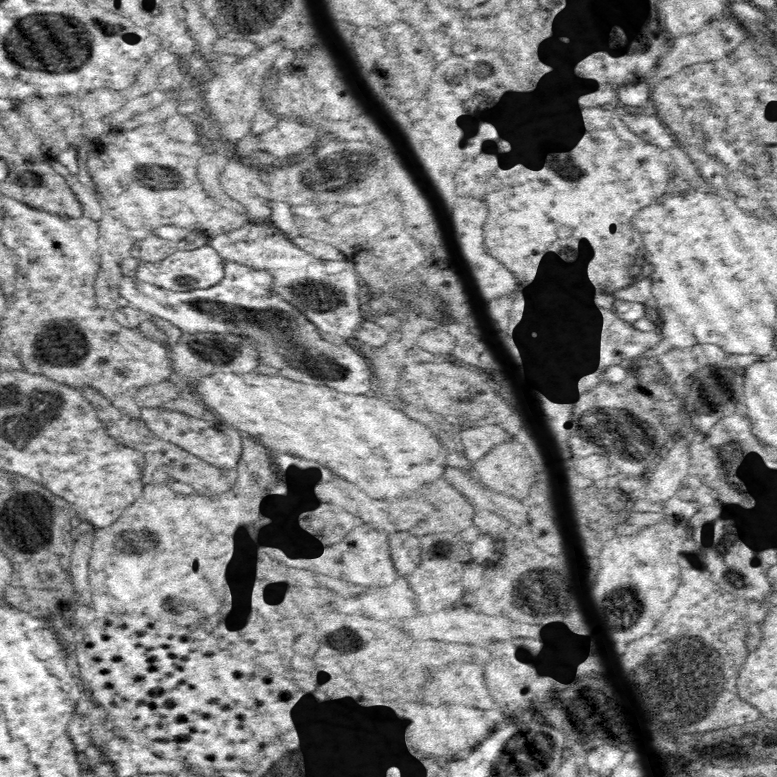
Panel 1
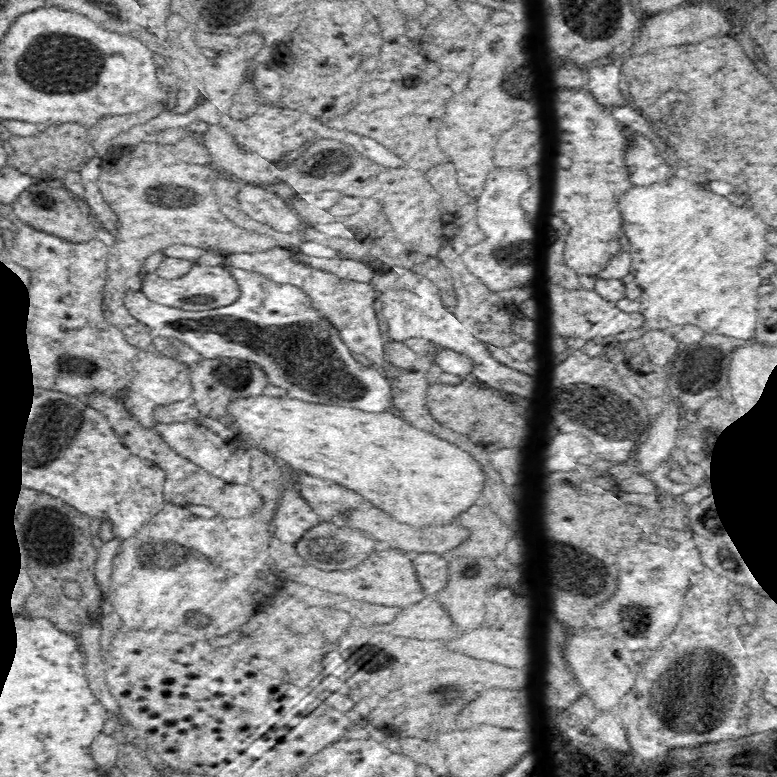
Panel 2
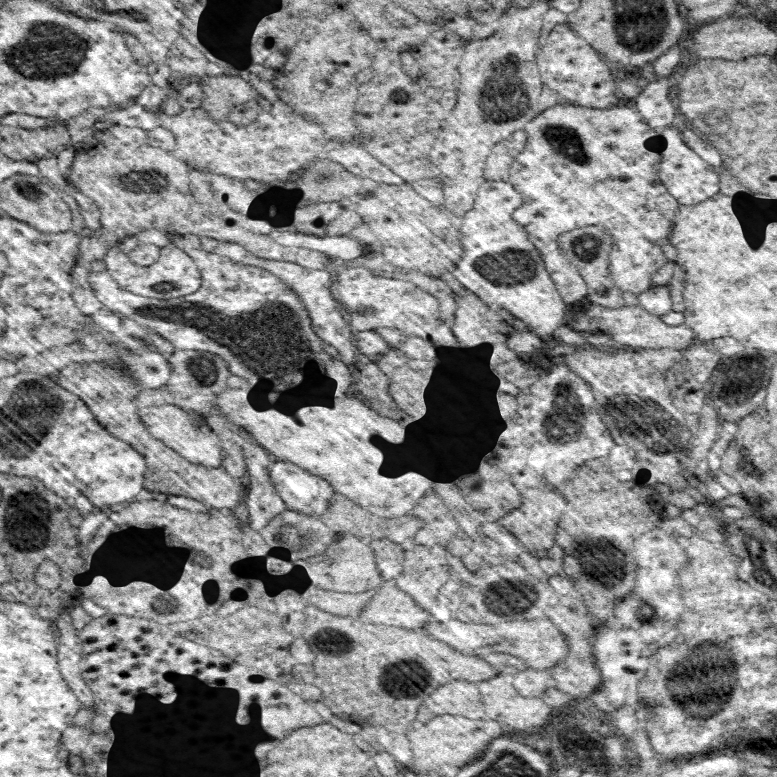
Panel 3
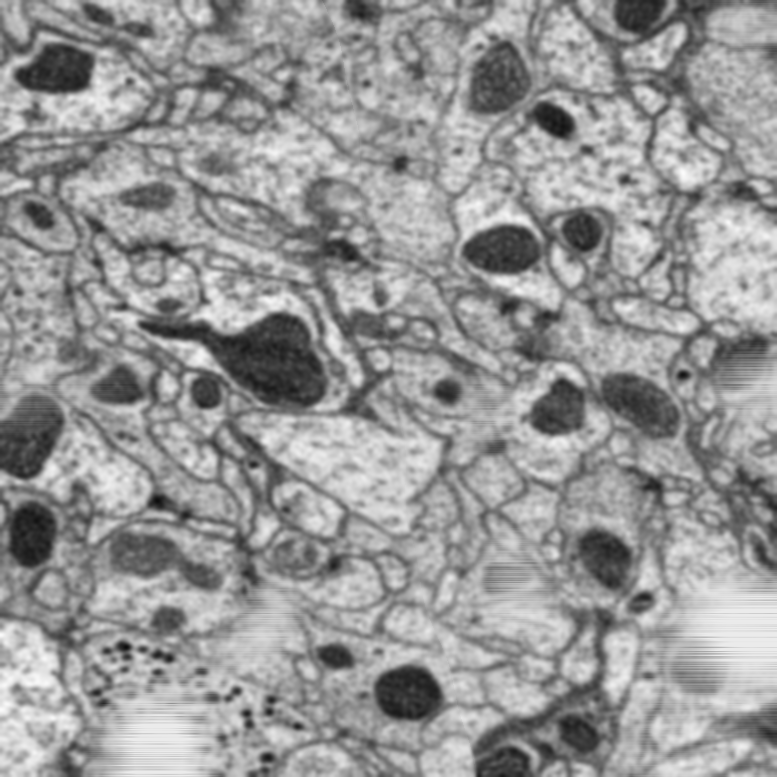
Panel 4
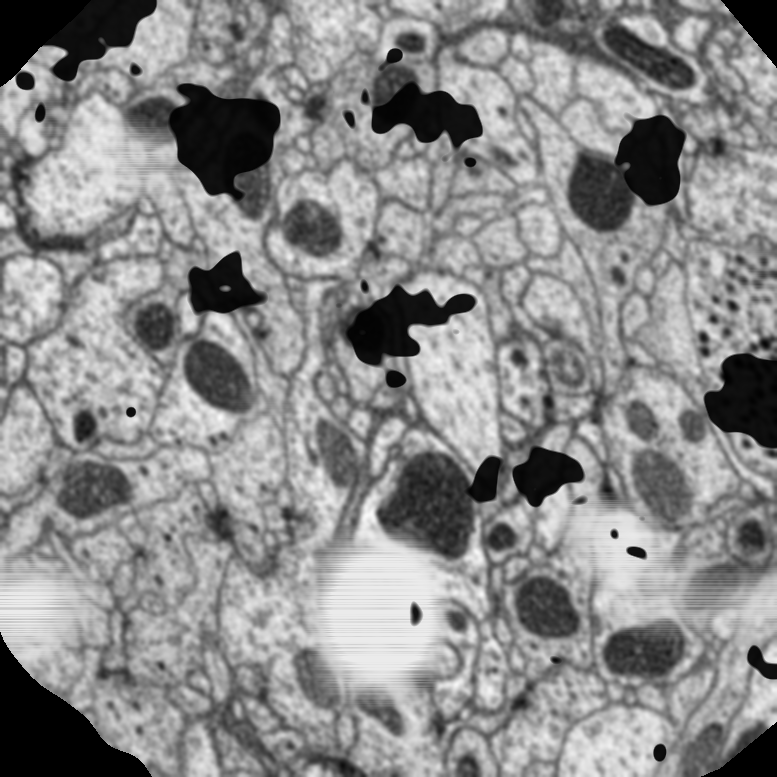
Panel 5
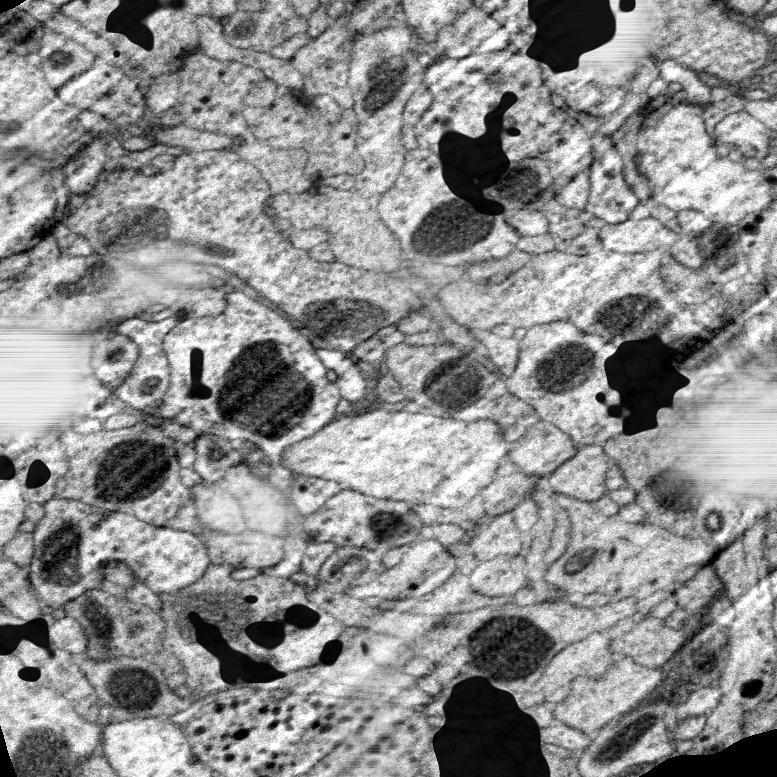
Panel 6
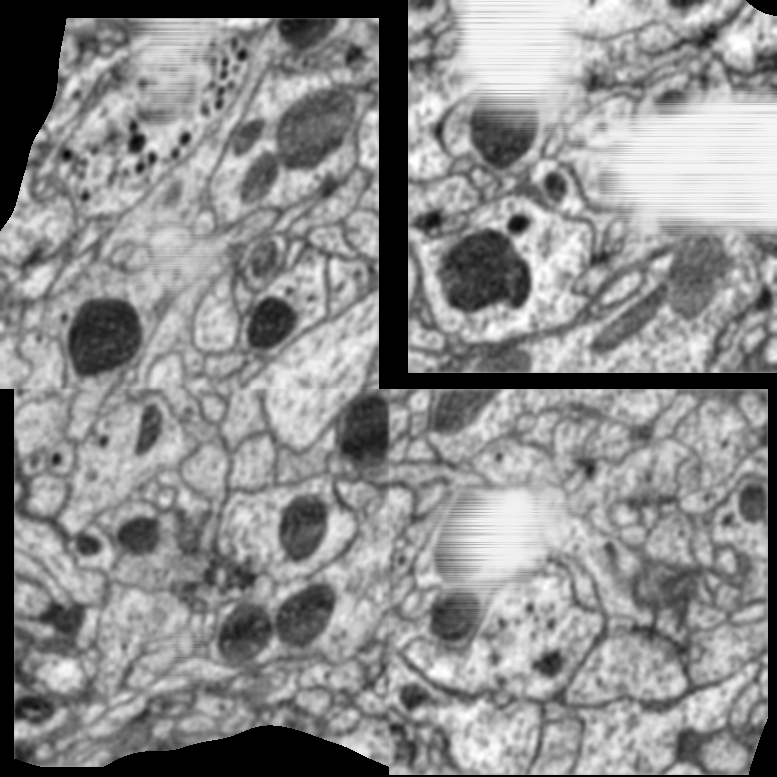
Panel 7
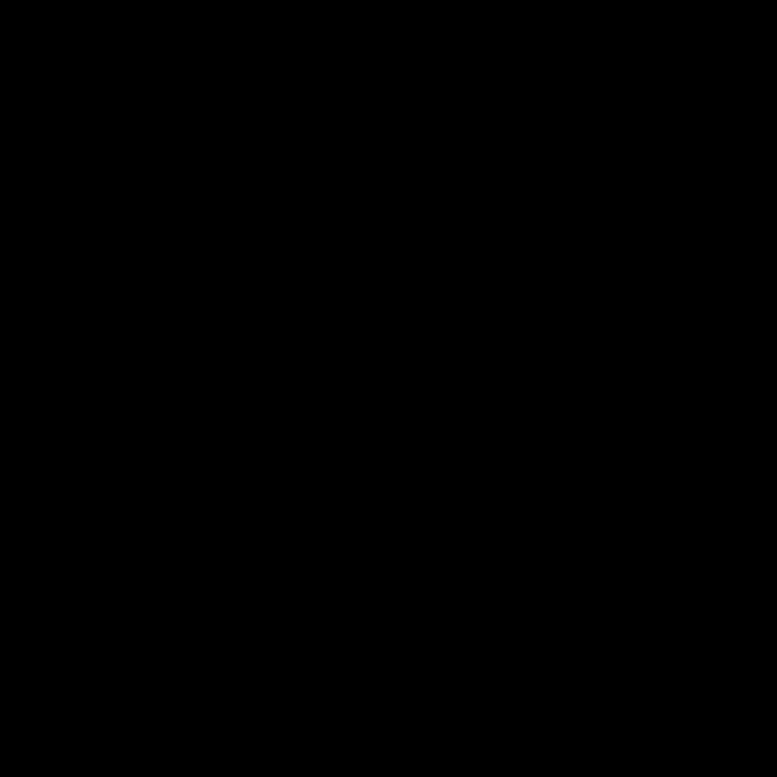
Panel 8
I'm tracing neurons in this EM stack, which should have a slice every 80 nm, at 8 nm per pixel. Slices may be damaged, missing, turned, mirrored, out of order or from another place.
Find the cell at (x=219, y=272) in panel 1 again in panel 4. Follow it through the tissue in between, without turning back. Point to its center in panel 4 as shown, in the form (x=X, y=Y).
(x=180, y=293)

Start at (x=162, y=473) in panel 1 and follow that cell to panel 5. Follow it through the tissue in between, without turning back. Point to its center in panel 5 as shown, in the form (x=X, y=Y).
(x=548, y=609)

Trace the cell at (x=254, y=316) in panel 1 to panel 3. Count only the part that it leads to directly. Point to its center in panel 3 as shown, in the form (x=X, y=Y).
(x=241, y=313)

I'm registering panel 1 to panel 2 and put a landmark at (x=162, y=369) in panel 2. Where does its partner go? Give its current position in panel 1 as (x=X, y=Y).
(x=147, y=350)

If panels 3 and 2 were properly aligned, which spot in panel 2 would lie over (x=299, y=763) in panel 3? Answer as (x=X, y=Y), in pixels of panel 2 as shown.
(x=336, y=776)

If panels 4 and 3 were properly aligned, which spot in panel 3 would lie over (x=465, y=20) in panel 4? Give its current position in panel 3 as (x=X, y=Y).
(x=468, y=36)

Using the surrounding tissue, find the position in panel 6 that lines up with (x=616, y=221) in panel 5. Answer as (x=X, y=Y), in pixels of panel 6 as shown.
(x=478, y=657)

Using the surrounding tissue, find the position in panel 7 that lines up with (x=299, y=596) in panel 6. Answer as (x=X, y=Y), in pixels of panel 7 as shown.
(x=274, y=206)

